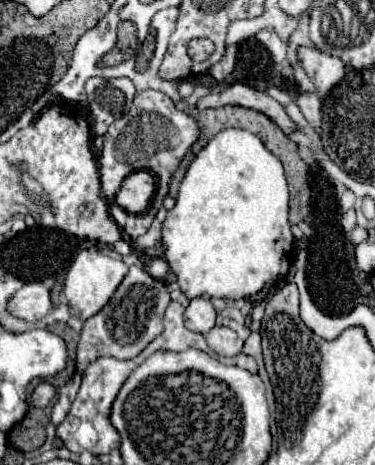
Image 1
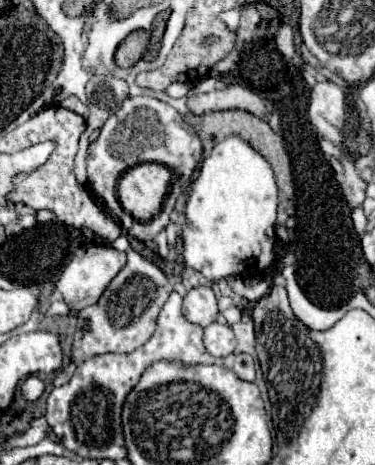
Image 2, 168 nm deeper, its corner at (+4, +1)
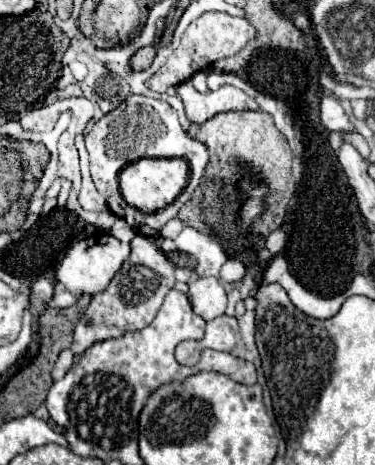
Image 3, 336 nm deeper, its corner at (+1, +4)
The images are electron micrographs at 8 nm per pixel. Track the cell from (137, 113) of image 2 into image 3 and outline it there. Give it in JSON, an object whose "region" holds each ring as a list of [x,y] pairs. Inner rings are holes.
{"region":[[[129,96],[123,104],[119,104],[115,110],[105,114],[93,130],[85,138],[87,152],[91,158],[91,178],[97,186],[97,190],[105,196],[109,208],[113,210],[115,216],[123,218],[133,230],[137,230],[143,236],[159,236],[161,228],[177,216],[179,208],[193,196],[195,188],[199,186],[205,166],[209,162],[209,152],[207,146],[195,138],[191,138],[179,124],[177,112],[163,100],[159,98],[149,98],[149,96]],[[139,158],[185,158],[189,162],[191,174],[189,174],[189,184],[187,188],[171,202],[165,210],[153,212],[153,214],[143,214],[137,208],[129,206],[121,192],[119,192],[119,172],[123,166],[129,162],[135,162]]]}

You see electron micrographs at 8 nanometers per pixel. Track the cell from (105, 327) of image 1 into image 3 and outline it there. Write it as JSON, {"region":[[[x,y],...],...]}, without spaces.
{"region":[[[137,234],[131,240],[131,256],[123,262],[121,270],[113,276],[107,290],[93,296],[87,312],[75,326],[75,340],[73,340],[73,354],[83,354],[95,342],[121,338],[125,334],[143,330],[155,318],[161,308],[165,294],[175,284],[175,266],[165,258],[165,254],[147,238]]]}

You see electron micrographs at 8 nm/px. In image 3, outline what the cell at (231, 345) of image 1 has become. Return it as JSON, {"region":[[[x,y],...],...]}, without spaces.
{"region":[[[219,316],[207,322],[201,346],[217,352],[231,352],[233,346],[237,344],[237,338],[239,338],[237,320],[233,316]]]}

